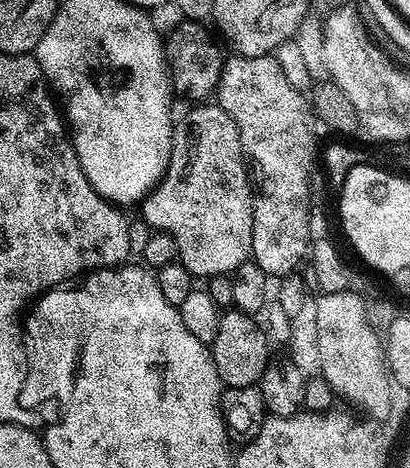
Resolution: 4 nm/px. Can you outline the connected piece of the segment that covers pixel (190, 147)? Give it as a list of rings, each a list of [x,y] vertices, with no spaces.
[[[208,105],[193,106],[196,107],[193,111],[186,112],[181,119],[179,116],[178,122],[175,124],[172,132],[172,152],[170,153],[168,168],[164,170],[164,176],[160,178],[160,182],[144,196],[138,207],[141,217],[152,226],[151,230],[153,232],[174,237],[178,261],[194,277],[200,277],[200,275],[204,275],[203,277],[228,275],[235,271],[238,265],[249,262],[252,254],[252,197],[254,194],[254,187],[250,182],[249,168],[246,166],[244,146],[240,144],[240,134],[231,117],[229,117],[219,105],[212,105],[212,107],[204,106]]]

